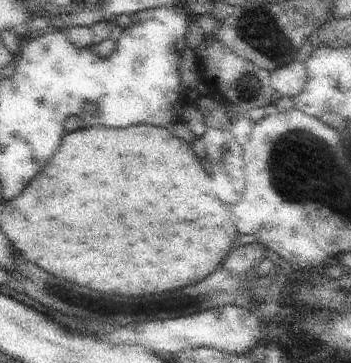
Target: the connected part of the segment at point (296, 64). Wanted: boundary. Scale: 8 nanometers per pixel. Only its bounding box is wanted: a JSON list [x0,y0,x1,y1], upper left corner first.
[270,58,308,98]

